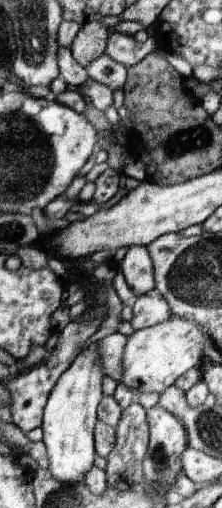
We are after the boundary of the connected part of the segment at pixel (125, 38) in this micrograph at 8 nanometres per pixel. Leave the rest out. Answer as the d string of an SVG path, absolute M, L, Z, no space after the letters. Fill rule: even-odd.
M112 32L107 39L106 53L124 67L138 65L153 50L153 42L137 43L134 36Z

